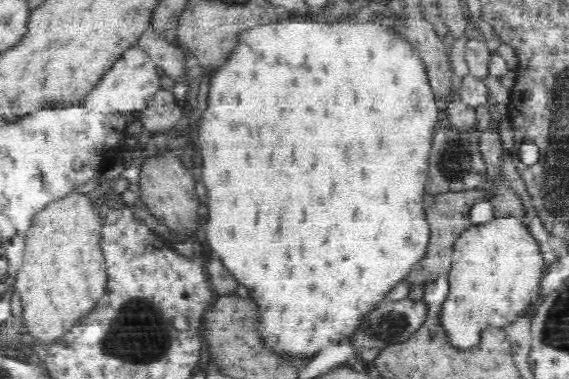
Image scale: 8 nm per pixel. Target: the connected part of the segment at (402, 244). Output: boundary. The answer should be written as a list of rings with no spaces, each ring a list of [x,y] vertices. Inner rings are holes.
[[[292,17],[292,19],[282,21],[282,23],[276,23],[276,25],[268,25],[268,27],[258,26],[258,29],[252,29],[248,33],[244,32],[241,35],[240,43],[234,48],[230,57],[219,67],[215,68],[210,77],[209,94],[207,97],[208,107],[206,107],[201,118],[196,123],[198,137],[200,137],[198,139],[198,145],[200,145],[200,153],[202,153],[203,161],[201,177],[203,184],[208,187],[206,189],[206,197],[208,197],[208,222],[205,223],[206,232],[204,233],[208,240],[208,247],[212,249],[213,255],[215,255],[214,257],[222,262],[226,271],[230,273],[230,277],[234,278],[234,281],[242,283],[242,285],[247,287],[249,291],[248,297],[252,297],[251,300],[258,307],[258,309],[255,309],[255,313],[258,311],[258,315],[256,315],[258,335],[260,335],[260,339],[264,341],[264,345],[268,349],[274,349],[274,353],[278,357],[312,359],[322,349],[326,349],[330,345],[340,345],[340,343],[346,343],[348,339],[352,339],[352,335],[360,329],[360,325],[368,317],[368,313],[373,313],[383,301],[386,301],[390,291],[401,282],[401,279],[407,278],[417,262],[426,255],[427,247],[430,243],[431,231],[429,220],[426,217],[426,212],[424,212],[424,193],[426,192],[425,187],[428,179],[429,153],[435,133],[434,126],[436,125],[436,121],[438,121],[437,115],[440,105],[433,95],[429,79],[424,71],[422,62],[420,62],[420,58],[418,58],[418,54],[410,48],[410,44],[404,38],[396,36],[396,33],[397,30],[371,22],[360,25],[316,25],[312,21],[302,21],[302,19],[294,19]]]

